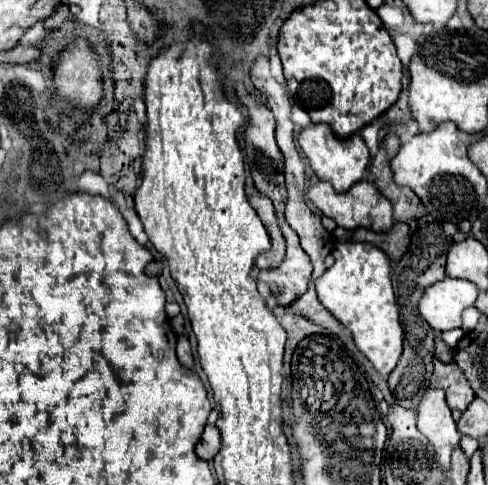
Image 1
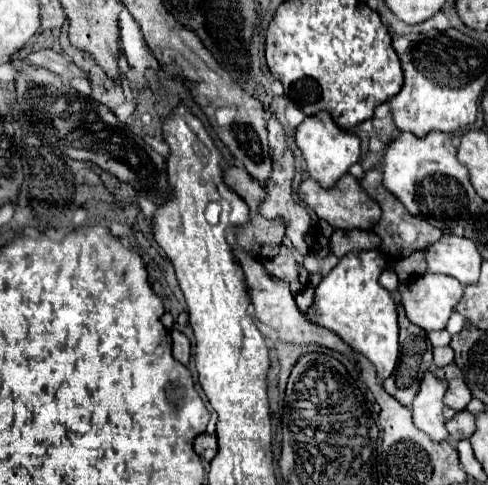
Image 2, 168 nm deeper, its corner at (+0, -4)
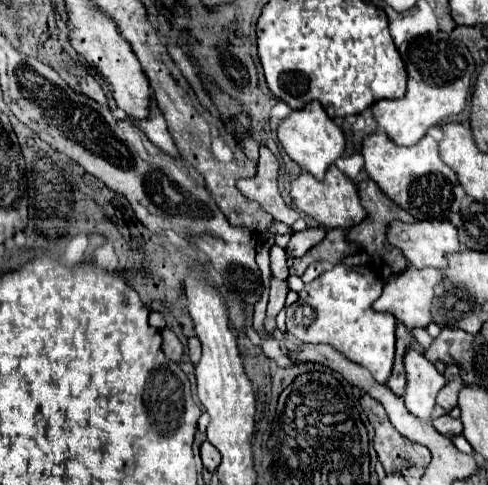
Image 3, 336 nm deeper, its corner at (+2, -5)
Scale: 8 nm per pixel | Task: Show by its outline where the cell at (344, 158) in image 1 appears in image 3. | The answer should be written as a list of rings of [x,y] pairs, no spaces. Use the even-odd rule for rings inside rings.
[[[312,101],[308,103],[304,109],[300,111],[292,111],[278,127],[278,139],[282,143],[282,147],[286,149],[286,153],[308,173],[312,173],[318,181],[324,179],[326,169],[338,159],[342,157],[344,149],[346,149],[346,137],[342,133],[340,127],[336,127],[336,123],[332,119],[328,119],[326,111],[322,109],[320,103]]]

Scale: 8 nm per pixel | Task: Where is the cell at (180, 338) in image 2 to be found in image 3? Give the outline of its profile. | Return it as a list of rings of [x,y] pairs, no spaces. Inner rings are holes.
[[[164,327],[162,329],[162,339],[164,339],[164,343],[162,343],[162,349],[164,349],[164,353],[172,359],[172,361],[180,361],[182,359],[182,355],[184,355],[184,345],[180,343],[180,339],[176,337],[176,333],[170,329],[170,327]]]

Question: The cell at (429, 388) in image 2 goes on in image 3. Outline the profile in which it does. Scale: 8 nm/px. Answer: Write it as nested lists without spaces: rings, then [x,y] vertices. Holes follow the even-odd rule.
[[[420,349],[406,351],[404,367],[406,367],[406,375],[408,375],[404,403],[412,415],[430,423],[430,415],[436,405],[436,395],[446,385],[446,379],[424,357],[424,353]]]

